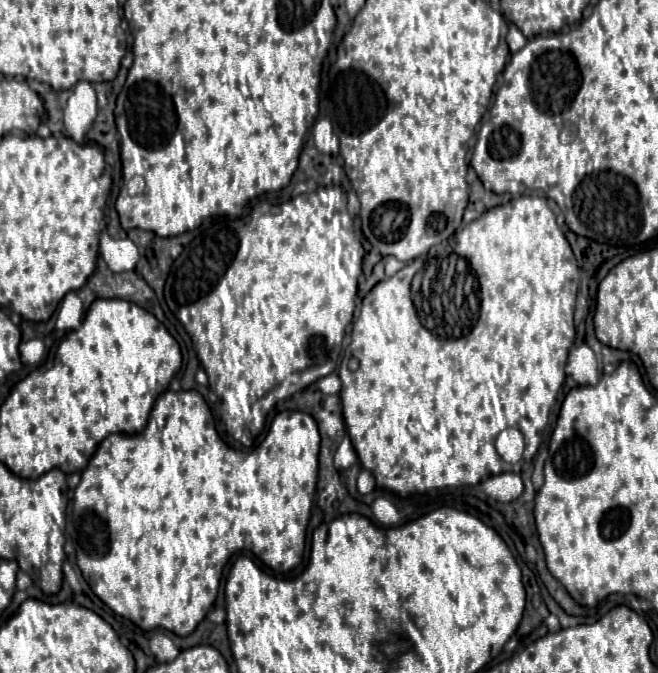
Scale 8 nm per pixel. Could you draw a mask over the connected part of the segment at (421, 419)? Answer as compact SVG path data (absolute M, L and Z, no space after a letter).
M522 196L514 202L486 210L480 218L472 220L456 234L456 246L460 246L462 258L458 258L458 252L456 254L452 252L448 256L434 256L434 258L430 258L428 254L422 254L422 258L416 258L416 262L406 264L400 272L394 274L394 278L386 278L378 282L364 296L360 316L354 320L352 334L350 334L352 342L348 346L348 352L352 358L349 360L348 368L346 366L340 368L340 380L342 380L340 398L344 406L344 422L346 422L352 446L360 458L360 464L374 474L378 486L388 488L402 496L410 492L428 492L434 488L470 486L470 484L478 484L480 480L492 474L504 472L504 462L498 456L494 442L496 442L496 436L510 426L520 428L520 432L524 434L524 442L526 442L524 460L532 460L532 456L540 446L542 430L548 424L550 406L554 404L556 394L564 382L568 348L574 342L574 304L576 304L576 290L580 284L580 270L564 232L556 224L556 214L550 210L546 198Z

